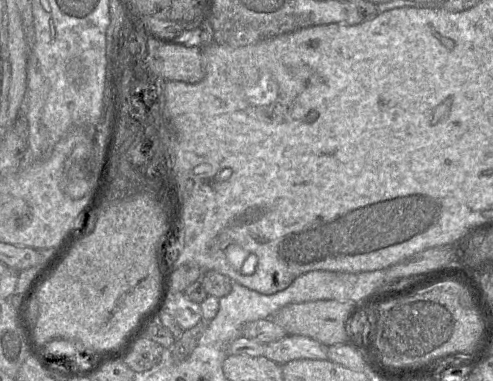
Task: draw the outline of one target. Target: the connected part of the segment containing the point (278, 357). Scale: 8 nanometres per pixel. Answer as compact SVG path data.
M287 335L268 343L264 357L280 365L298 359L328 360L328 347L307 336Z

